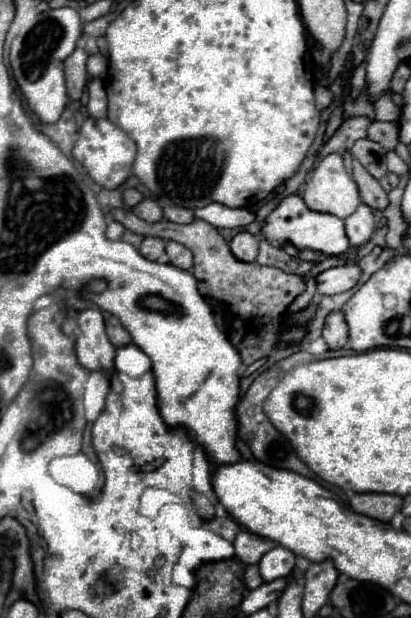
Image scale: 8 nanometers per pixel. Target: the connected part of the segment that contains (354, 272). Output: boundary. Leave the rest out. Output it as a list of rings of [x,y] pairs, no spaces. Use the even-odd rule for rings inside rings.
[[[345,263],[341,267],[331,267],[331,269],[327,269],[315,277],[317,293],[337,295],[337,293],[349,291],[357,285],[359,277],[361,277],[361,271],[353,263]]]

